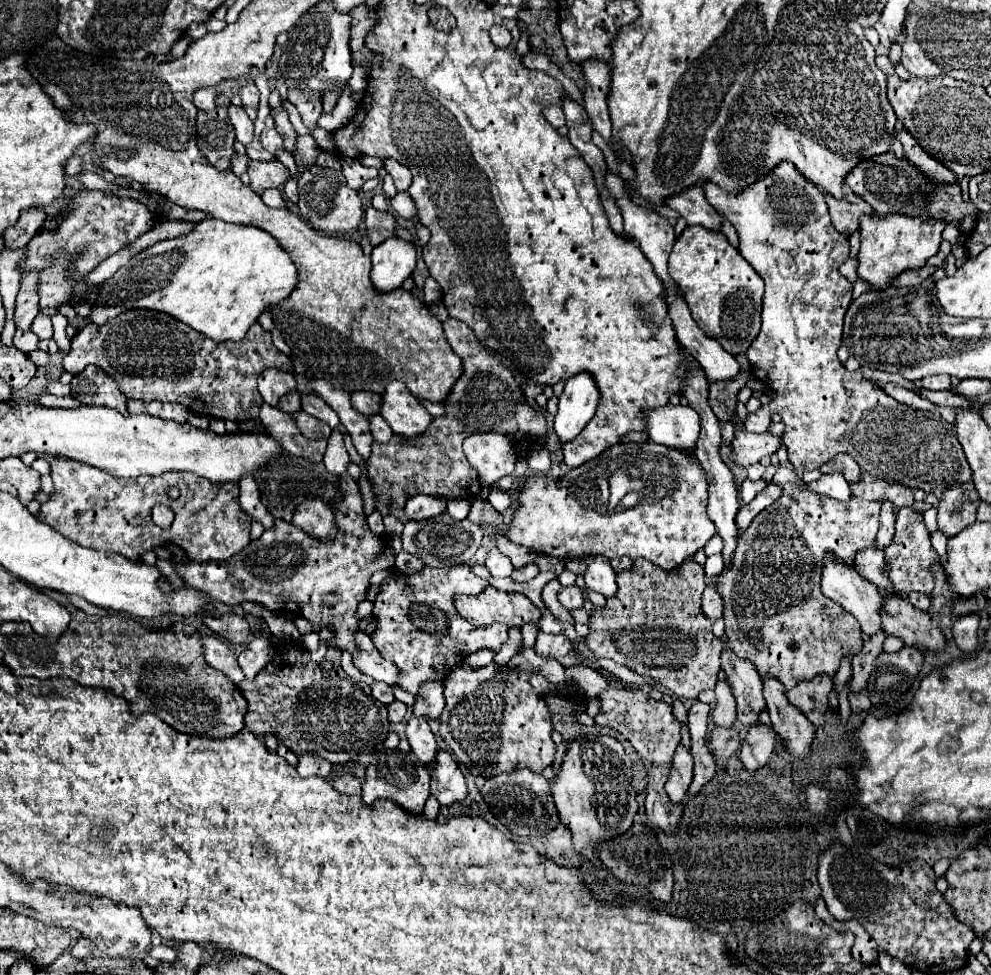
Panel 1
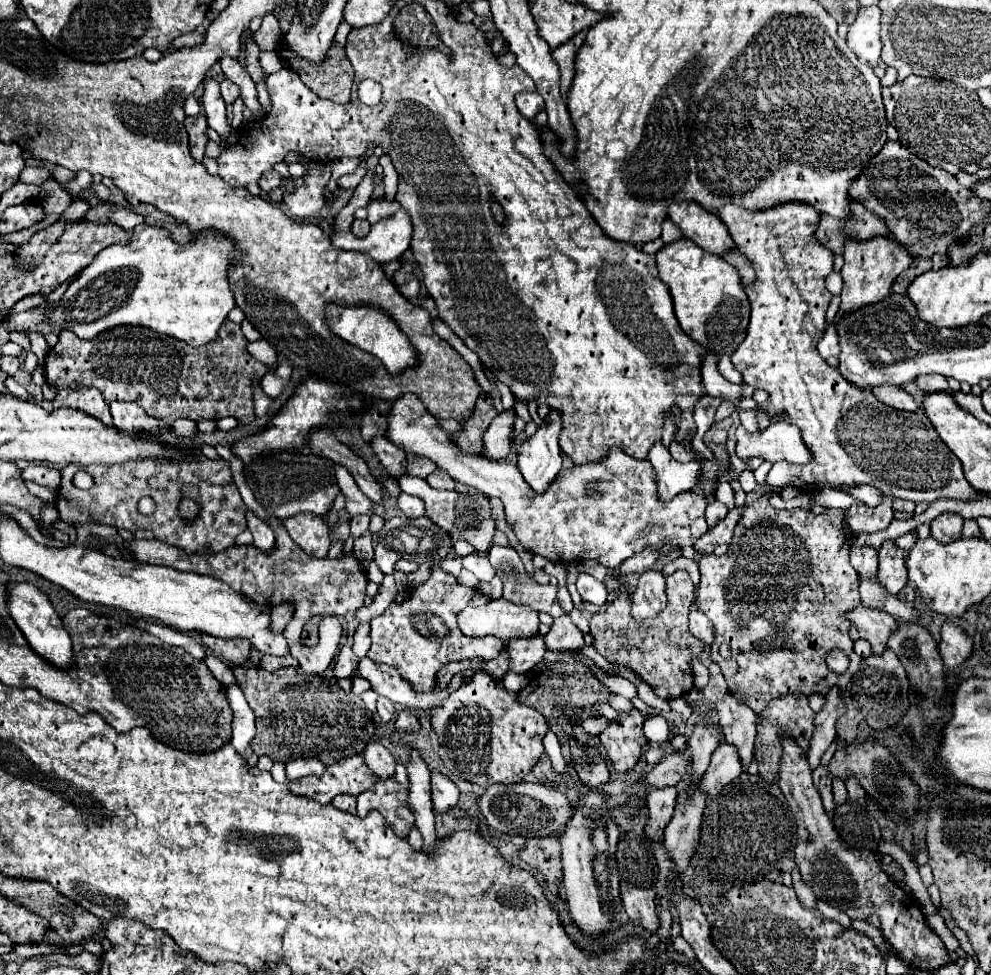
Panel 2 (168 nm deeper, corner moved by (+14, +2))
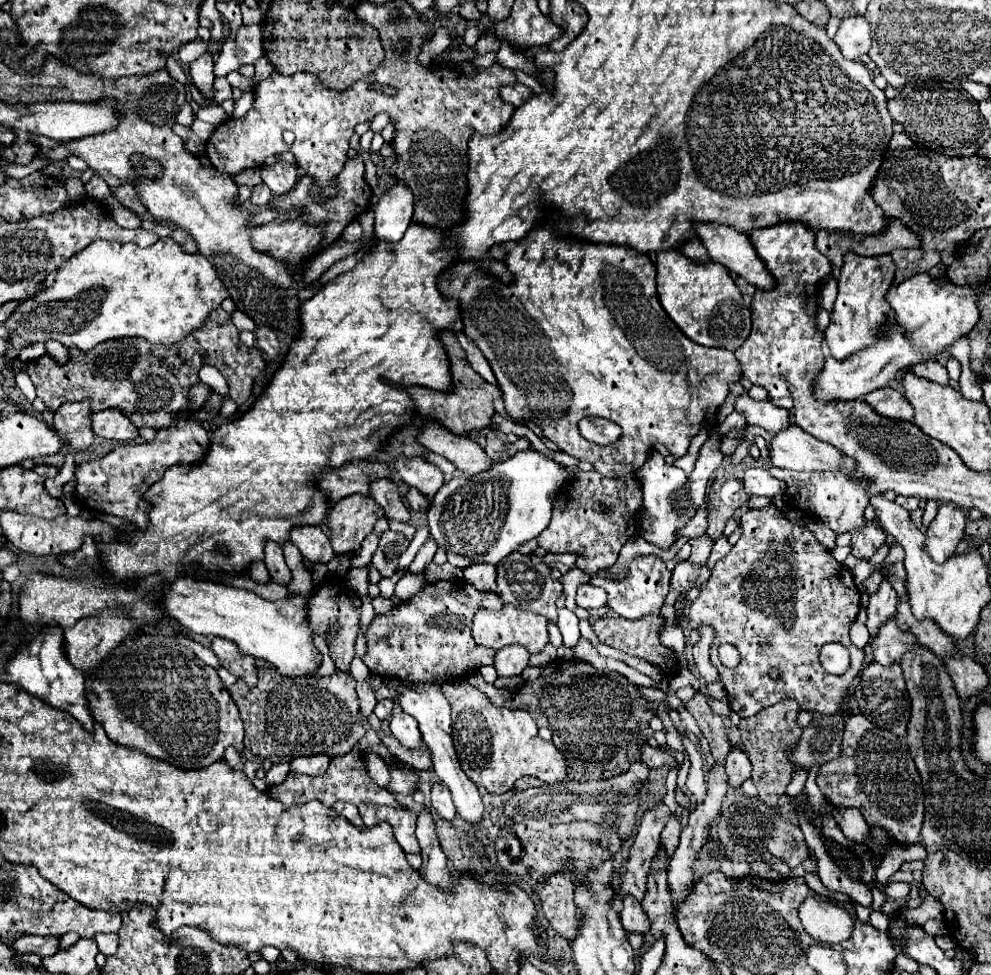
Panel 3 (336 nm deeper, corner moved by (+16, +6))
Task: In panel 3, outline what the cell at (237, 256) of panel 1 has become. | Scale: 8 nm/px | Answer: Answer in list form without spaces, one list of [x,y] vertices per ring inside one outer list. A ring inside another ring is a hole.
[[[162,237],[144,249],[136,243],[94,241],[64,263],[62,269],[48,275],[46,291],[26,299],[4,325],[12,331],[10,343],[18,349],[36,341],[44,343],[48,339],[56,339],[64,347],[90,351],[94,345],[118,337],[144,337],[150,343],[174,345],[186,339],[192,331],[198,331],[204,325],[204,319],[208,319],[208,315],[220,307],[226,297],[228,291],[222,283],[218,283],[216,269],[210,261],[200,253],[186,253],[170,237]]]

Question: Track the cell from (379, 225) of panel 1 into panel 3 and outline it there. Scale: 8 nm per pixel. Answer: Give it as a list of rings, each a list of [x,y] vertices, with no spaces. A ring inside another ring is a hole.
[[[354,221],[352,225],[348,225],[348,227],[344,229],[344,233],[342,233],[342,239],[346,239],[348,243],[356,243],[356,241],[360,241],[360,239],[362,239],[360,223],[358,223],[358,221]]]

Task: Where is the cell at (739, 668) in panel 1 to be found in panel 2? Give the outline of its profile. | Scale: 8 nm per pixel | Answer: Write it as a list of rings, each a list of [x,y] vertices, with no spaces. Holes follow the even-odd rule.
[[[726,693],[726,697],[720,703],[716,703],[716,713],[726,743],[738,749],[742,769],[746,771],[754,759],[754,737],[756,737],[754,713],[744,703],[738,703],[730,693]]]

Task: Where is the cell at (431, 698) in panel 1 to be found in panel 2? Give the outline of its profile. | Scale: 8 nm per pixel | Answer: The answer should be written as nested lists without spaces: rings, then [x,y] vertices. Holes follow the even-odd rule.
[[[400,711],[398,717],[396,717],[396,729],[400,733],[406,733],[406,731],[420,731],[420,719],[414,715],[414,713],[408,713],[408,711]]]

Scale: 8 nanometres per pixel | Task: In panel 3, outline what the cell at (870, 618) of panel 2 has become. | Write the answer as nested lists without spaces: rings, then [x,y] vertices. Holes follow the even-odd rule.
[[[890,619],[880,627],[876,639],[870,639],[870,647],[874,653],[874,661],[880,665],[892,665],[900,661],[900,655],[906,653],[916,643],[916,637],[910,631],[902,631]]]

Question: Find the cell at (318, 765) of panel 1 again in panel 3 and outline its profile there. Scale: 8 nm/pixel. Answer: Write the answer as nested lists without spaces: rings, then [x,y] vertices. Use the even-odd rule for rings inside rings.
[[[312,755],[312,757],[296,757],[290,761],[290,773],[298,775],[322,775],[328,769],[328,755]]]

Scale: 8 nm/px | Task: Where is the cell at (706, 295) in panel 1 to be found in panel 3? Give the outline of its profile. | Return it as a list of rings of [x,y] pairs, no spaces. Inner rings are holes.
[[[658,251],[658,299],[672,321],[688,339],[706,347],[724,347],[736,351],[750,335],[750,309],[742,303],[742,293],[736,287],[724,265],[714,261],[692,261],[680,251]]]

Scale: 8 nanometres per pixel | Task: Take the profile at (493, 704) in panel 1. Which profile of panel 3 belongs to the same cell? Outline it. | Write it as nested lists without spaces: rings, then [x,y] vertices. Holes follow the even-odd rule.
[[[468,681],[444,683],[444,695],[452,705],[452,739],[464,773],[478,787],[502,795],[514,787],[522,775],[534,775],[548,785],[566,779],[566,757],[550,741],[538,737],[536,721],[528,711],[496,707],[482,691]]]

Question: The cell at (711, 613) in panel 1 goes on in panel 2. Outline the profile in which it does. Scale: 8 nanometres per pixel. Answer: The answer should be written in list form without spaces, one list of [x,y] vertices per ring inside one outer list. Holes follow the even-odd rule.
[[[692,609],[688,615],[688,623],[690,623],[690,633],[700,639],[704,645],[712,645],[714,643],[714,625],[710,619],[706,619],[704,615],[700,615],[698,609]]]

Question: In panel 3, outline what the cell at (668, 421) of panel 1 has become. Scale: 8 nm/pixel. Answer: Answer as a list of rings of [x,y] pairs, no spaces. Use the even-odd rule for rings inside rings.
[[[714,435],[708,437],[698,453],[694,475],[686,475],[682,469],[678,469],[674,465],[666,465],[664,457],[656,449],[650,453],[646,463],[636,471],[636,477],[642,481],[642,489],[644,489],[644,507],[638,515],[638,523],[640,523],[640,535],[646,541],[650,541],[662,549],[670,547],[674,543],[674,531],[678,527],[686,525],[690,521],[690,517],[698,511],[698,507],[704,503],[708,479],[724,457],[718,449],[718,443],[720,443],[718,437],[714,437]]]

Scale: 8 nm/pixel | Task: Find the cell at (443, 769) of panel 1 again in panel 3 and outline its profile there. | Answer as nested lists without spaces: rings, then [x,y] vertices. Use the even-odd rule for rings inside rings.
[[[434,783],[432,785],[432,807],[438,811],[438,815],[442,819],[454,819],[456,815],[456,807],[452,803],[452,797],[450,797],[450,791],[448,787],[444,787],[442,783]]]

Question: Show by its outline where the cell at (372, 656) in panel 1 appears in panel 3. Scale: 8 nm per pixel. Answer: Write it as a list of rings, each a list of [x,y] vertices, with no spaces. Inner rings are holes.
[[[388,677],[382,679],[384,685],[388,685],[390,689],[394,689],[398,693],[396,703],[402,705],[402,711],[412,715],[422,731],[422,739],[426,743],[426,747],[430,749],[432,755],[432,767],[436,771],[436,775],[440,777],[440,781],[450,789],[454,805],[458,809],[458,813],[468,821],[468,823],[478,823],[482,819],[484,813],[484,805],[478,793],[478,787],[466,777],[466,773],[462,771],[454,745],[452,745],[452,729],[450,729],[450,703],[448,699],[442,695],[442,683],[402,683],[396,677]]]

